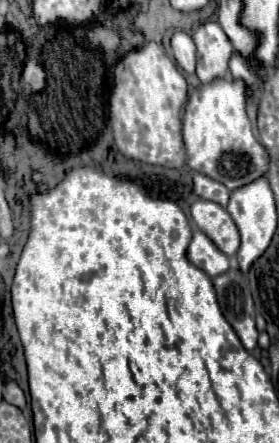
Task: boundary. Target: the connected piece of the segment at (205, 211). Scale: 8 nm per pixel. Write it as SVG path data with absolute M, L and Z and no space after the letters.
M197 200L191 206L191 216L193 216L195 226L199 230L203 230L225 256L237 254L239 232L225 208L217 206L215 202L209 202L209 200Z

